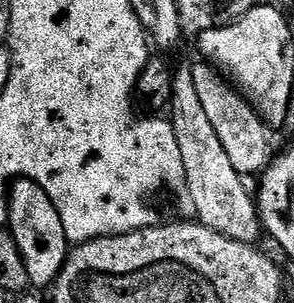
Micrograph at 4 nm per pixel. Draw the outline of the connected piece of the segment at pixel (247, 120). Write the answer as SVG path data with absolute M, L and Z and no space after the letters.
M206 63L198 64L190 66L193 83L202 92L205 115L209 115L209 123L213 123L213 127L217 127L217 136L221 139L221 144L225 146L229 159L233 159L233 167L237 167L237 171L244 175L262 174L269 164L267 152L271 149L270 143L267 142L267 136L269 136L267 126L252 111L238 89L224 80L218 69Z

